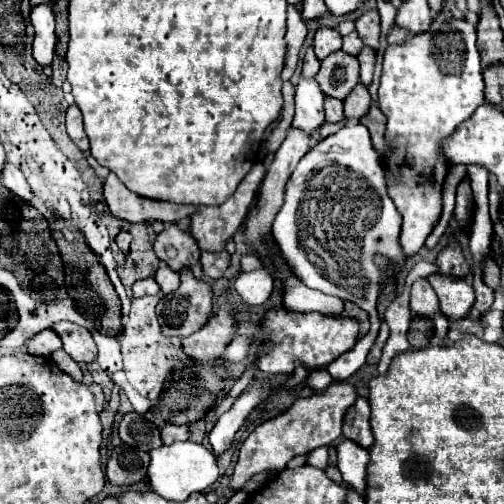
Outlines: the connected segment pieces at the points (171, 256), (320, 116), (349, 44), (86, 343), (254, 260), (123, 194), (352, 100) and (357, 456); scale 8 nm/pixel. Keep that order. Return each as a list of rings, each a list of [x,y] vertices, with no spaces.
[[[166,224],[166,228],[156,236],[154,252],[176,272],[180,268],[188,268],[198,272],[198,278],[202,278],[200,248],[190,232],[184,232],[182,228],[178,228],[178,224]]]
[[[300,76],[296,84],[296,114],[294,128],[302,128],[304,132],[314,132],[320,124],[324,124],[324,94],[314,78]]]
[[[350,32],[348,36],[342,38],[342,50],[348,52],[348,54],[352,54],[352,56],[358,56],[358,52],[360,52],[362,46],[364,44],[362,44],[362,40],[360,40],[360,36],[356,32]]]
[[[56,322],[52,330],[62,338],[64,350],[76,360],[76,362],[92,362],[96,360],[96,344],[90,336],[90,332],[74,322]]]
[[[246,254],[246,256],[242,256],[240,266],[242,266],[244,272],[250,272],[250,270],[260,270],[264,264],[262,264],[262,260],[256,254]]]
[[[110,174],[104,182],[104,198],[112,216],[124,218],[130,222],[148,222],[148,220],[162,220],[162,222],[178,222],[182,218],[190,218],[194,206],[190,204],[174,204],[164,200],[142,198],[130,192],[116,174]]]
[[[356,84],[356,88],[344,100],[344,114],[350,120],[360,120],[370,108],[370,94],[364,84]]]
[[[342,438],[342,442],[336,446],[336,452],[338,452],[338,470],[342,472],[344,482],[364,496],[366,464],[368,464],[366,448],[358,446],[356,442],[352,442],[348,438]]]

